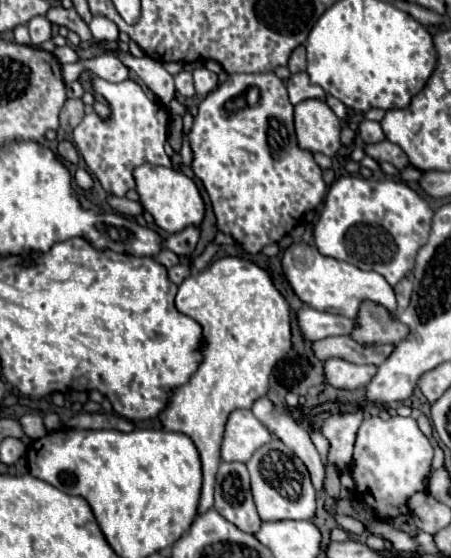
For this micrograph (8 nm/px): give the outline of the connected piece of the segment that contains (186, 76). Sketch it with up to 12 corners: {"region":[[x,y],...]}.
{"region":[[189,71],[175,75],[181,97],[193,97],[193,77]]}

